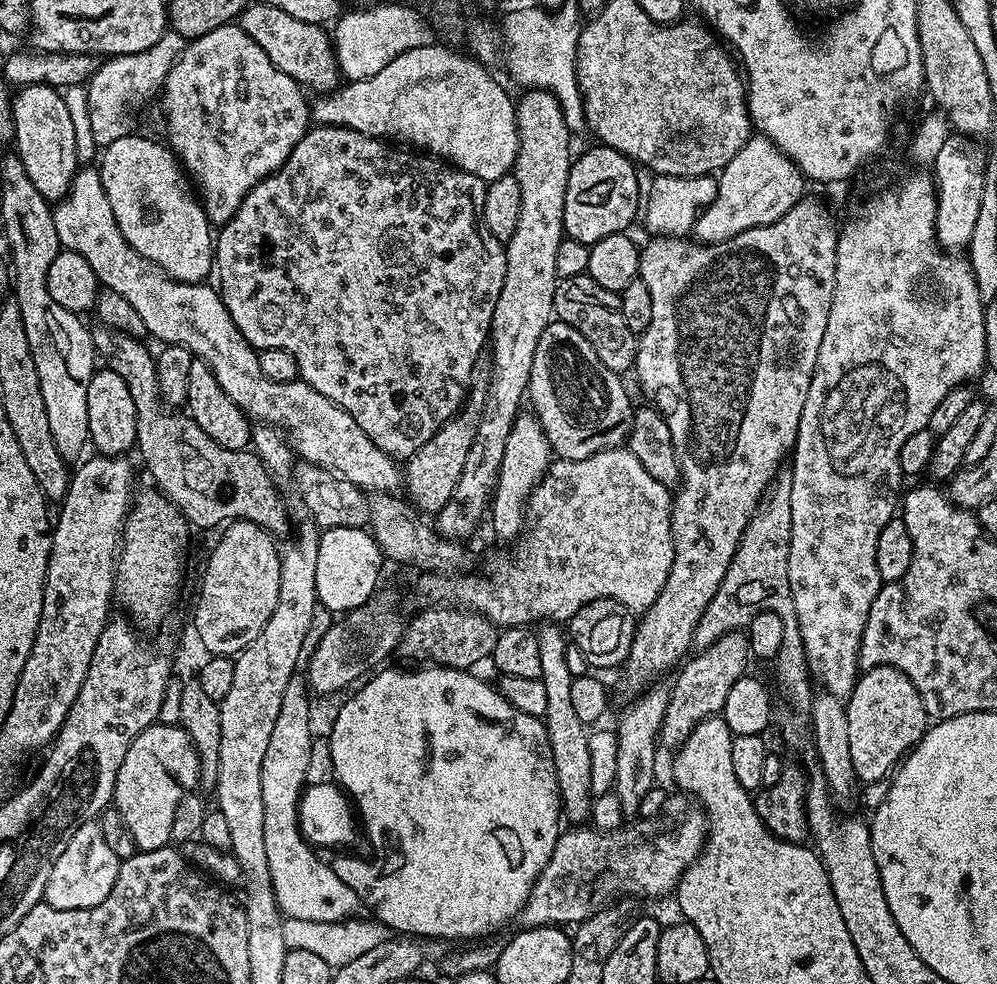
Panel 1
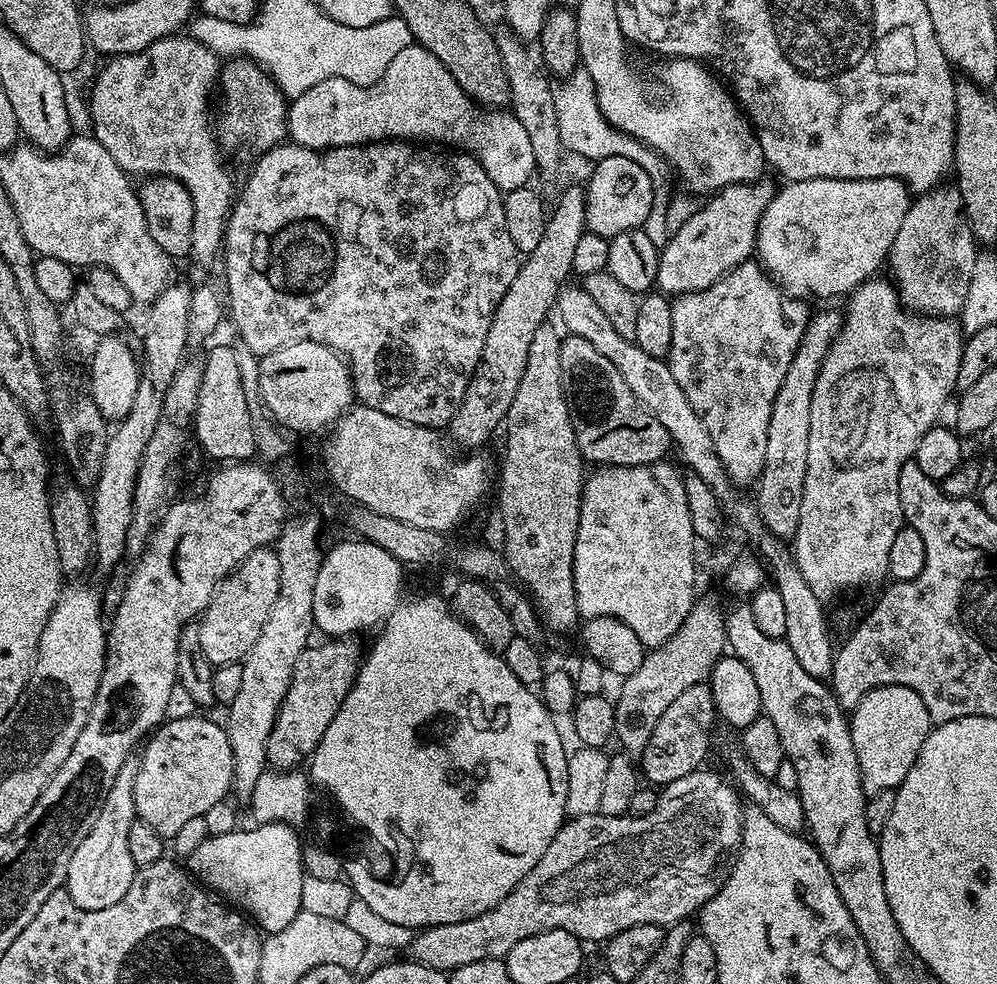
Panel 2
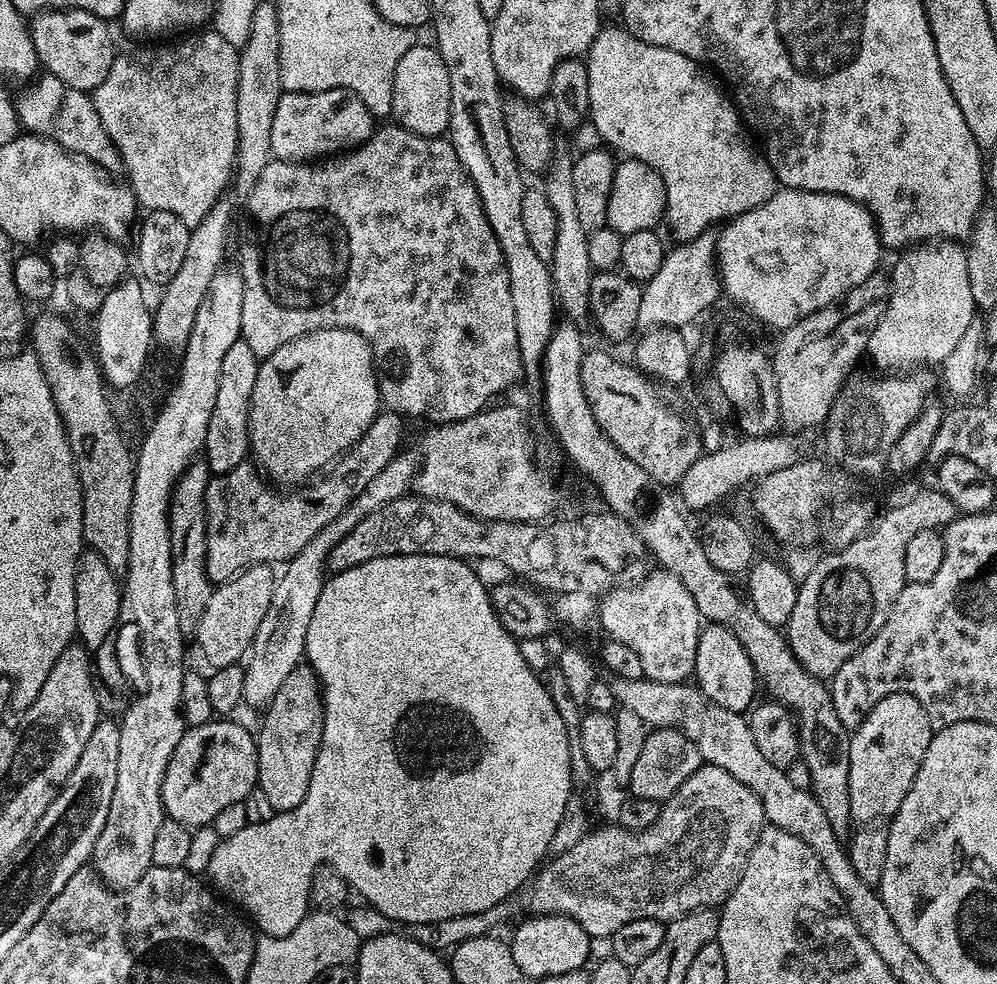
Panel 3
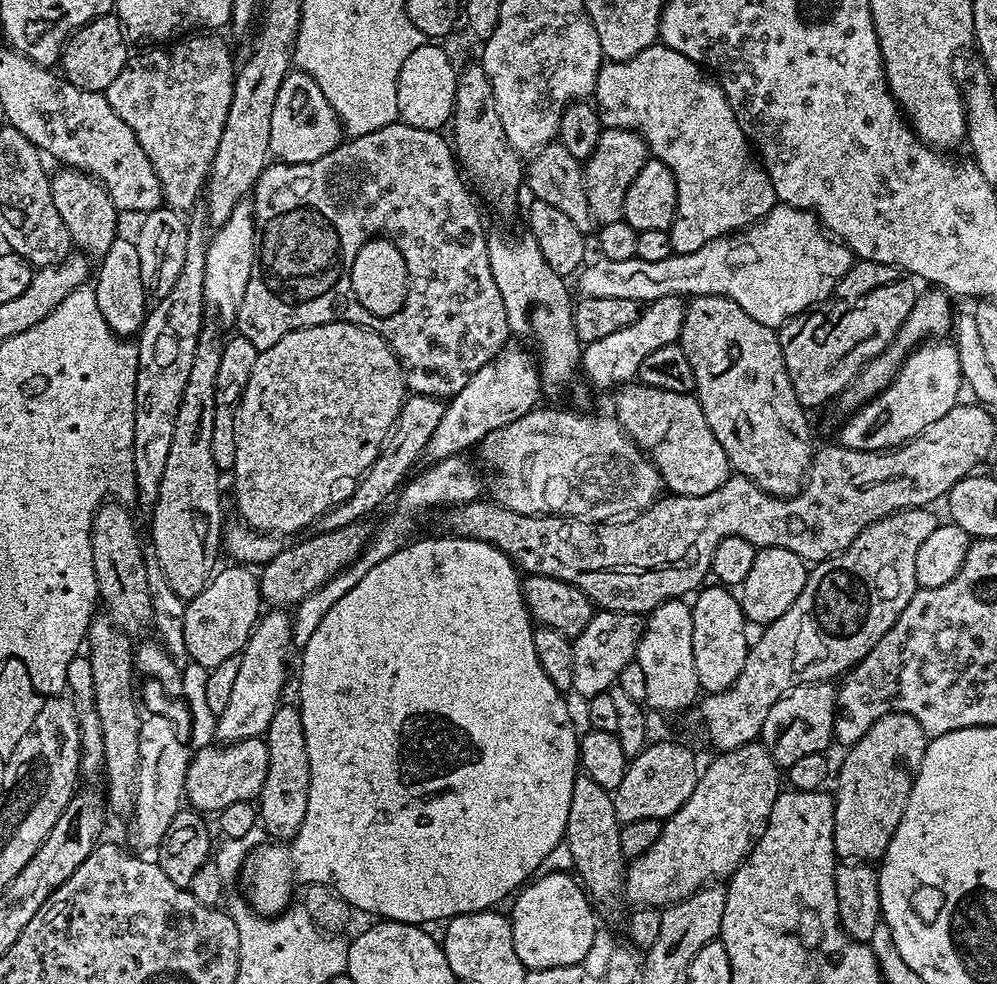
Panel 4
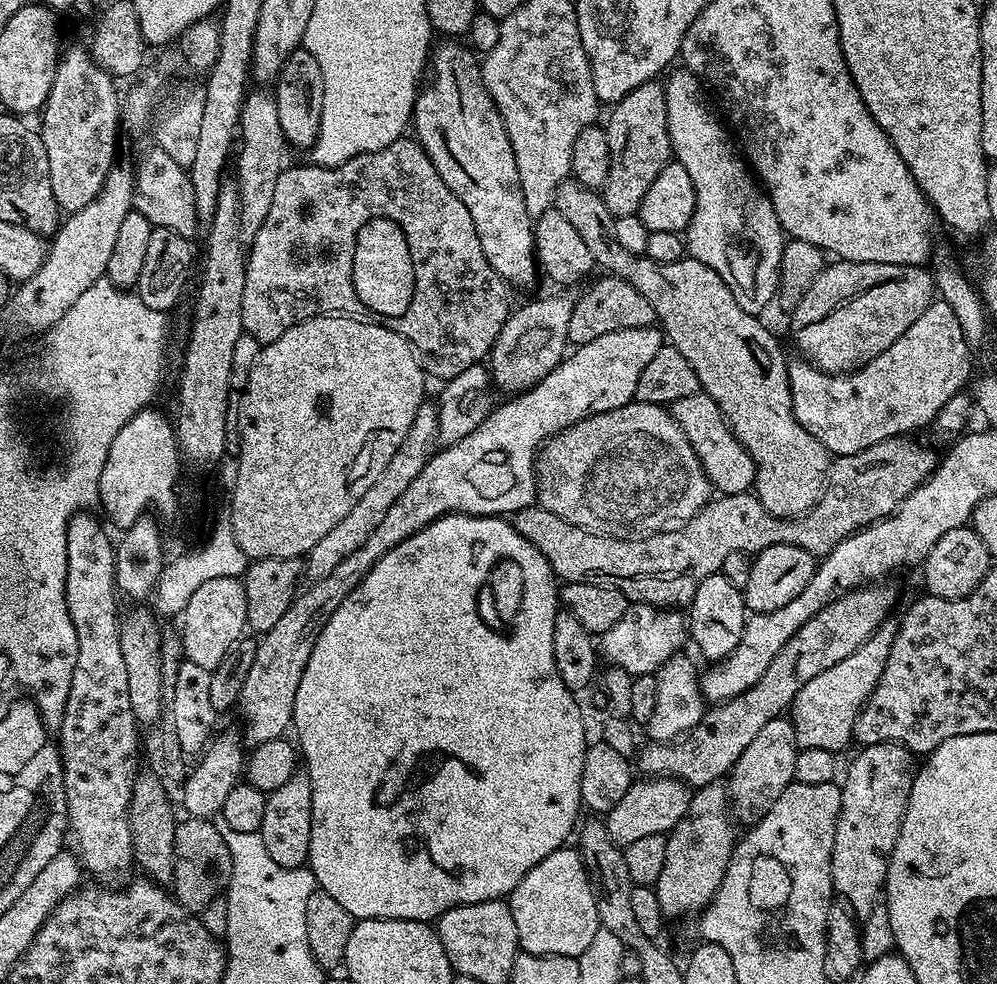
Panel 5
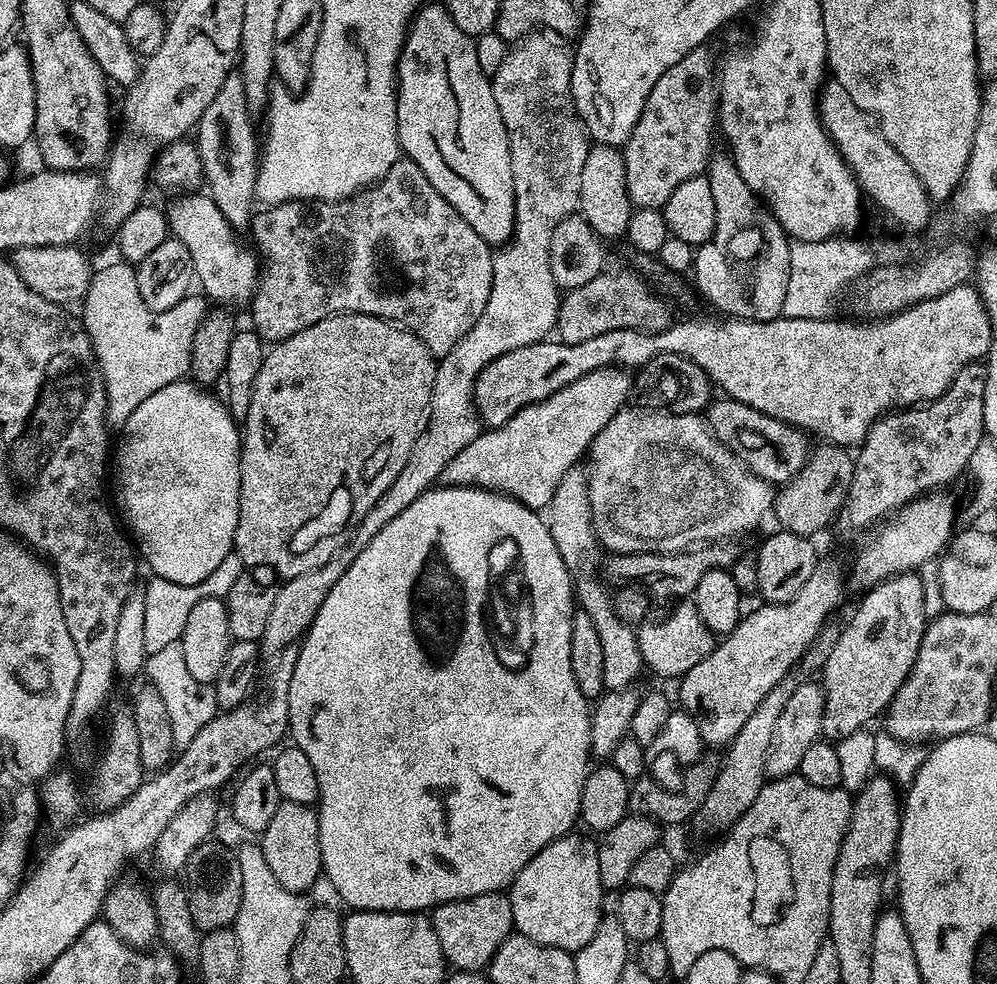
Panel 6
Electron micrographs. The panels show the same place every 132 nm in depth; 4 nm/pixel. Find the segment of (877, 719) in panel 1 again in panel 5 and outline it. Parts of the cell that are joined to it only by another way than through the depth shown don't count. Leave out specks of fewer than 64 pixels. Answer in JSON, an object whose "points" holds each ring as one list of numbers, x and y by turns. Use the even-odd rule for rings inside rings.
{"points":[[869,744,859,749,860,753,852,760,852,765,848,768,848,773,845,774,844,780,842,776,842,791,840,794,840,813,838,814,838,822,836,823,836,833,834,834,834,850,832,851,832,887,835,895,840,896,845,905,857,917,864,918,870,914,871,907,874,906,874,900,879,894,884,891,884,879,888,873,888,859,894,850,894,842,898,842,898,834,902,826,902,818,906,814,906,806,908,805,908,795,912,789,912,777,914,772,914,764,912,768,912,760,914,760,913,753,909,752,907,748,901,744]]}

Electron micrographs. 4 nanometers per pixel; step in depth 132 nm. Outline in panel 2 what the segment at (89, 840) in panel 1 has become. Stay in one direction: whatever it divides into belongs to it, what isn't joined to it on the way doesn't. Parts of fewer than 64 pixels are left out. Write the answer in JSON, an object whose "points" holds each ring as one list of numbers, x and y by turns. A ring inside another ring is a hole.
{"points":[[126,763,118,770,118,778,114,778,114,786,110,786,102,802,98,822,94,822,90,834,78,842,78,850,74,850,74,858,70,858,64,884,70,898,74,898,82,910,106,910,106,906,122,902,138,871,129,848,130,830,137,819,133,798,135,777,135,763]]}

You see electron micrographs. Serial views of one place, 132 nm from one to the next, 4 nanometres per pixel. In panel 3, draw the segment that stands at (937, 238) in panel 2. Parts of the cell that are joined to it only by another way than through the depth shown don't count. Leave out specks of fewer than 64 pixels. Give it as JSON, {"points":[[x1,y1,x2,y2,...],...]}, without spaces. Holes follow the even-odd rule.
{"points":[[950,240,925,242,899,253,890,271,888,309,868,339,867,355,884,374,900,374,921,366,940,366,950,350,961,341,965,329,978,316,974,294,970,294,970,274,966,271,966,251]]}

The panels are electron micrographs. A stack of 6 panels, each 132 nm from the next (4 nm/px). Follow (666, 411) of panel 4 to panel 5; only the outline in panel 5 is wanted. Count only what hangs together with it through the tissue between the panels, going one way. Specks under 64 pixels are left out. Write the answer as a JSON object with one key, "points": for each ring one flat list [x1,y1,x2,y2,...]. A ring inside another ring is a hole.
{"points":[[701,390,686,398,678,398,670,406,670,411,678,426,682,426,682,434,686,434,690,446,694,446,694,454,698,454,702,470,717,493,725,496,742,494,753,487,756,464,742,446,742,442,738,442,738,438,730,430,714,398,710,398]]}

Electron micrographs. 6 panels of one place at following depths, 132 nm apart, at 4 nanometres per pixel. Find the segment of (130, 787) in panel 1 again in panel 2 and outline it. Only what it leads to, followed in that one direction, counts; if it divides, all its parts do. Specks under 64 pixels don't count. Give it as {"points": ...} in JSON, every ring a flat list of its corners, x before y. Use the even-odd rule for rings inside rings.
{"points":[[200,714,177,720,168,718,147,737,143,748,144,753,136,764,133,784,134,806,139,820,146,822,146,826,150,826,151,829,158,830,160,836,171,838,178,834,178,830,182,830,188,819,204,816,206,810,210,810,210,806,229,795,234,774,234,754,230,750,230,740,223,723,215,724]]}

